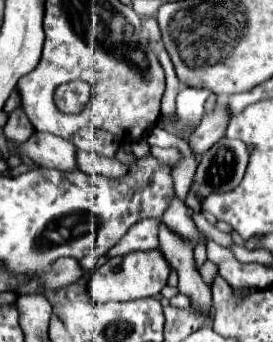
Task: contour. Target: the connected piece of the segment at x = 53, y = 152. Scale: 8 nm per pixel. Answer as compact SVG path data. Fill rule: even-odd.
M35 131L29 141L19 145L19 151L37 167L53 167L59 171L77 169L75 145L69 139L61 139L51 133Z

